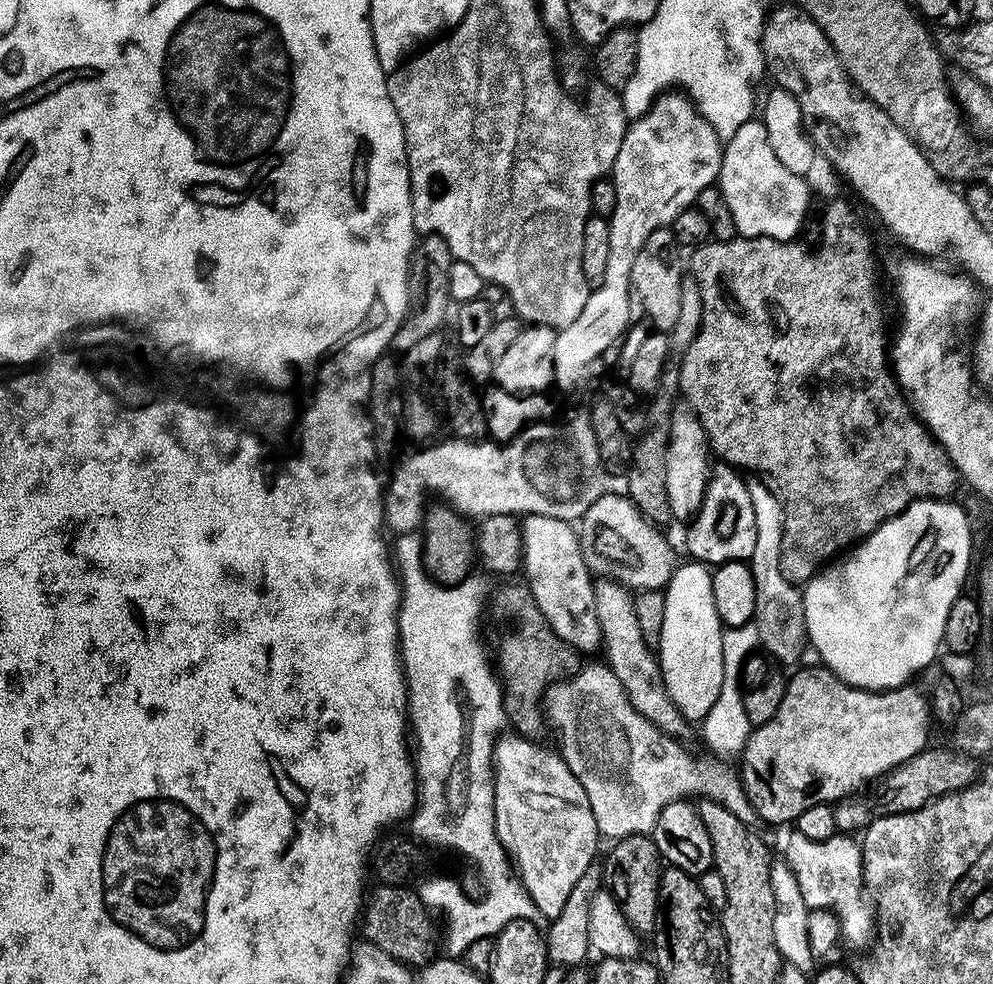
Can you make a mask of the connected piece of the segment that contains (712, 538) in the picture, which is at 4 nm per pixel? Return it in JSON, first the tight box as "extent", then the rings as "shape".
{"extent":[688,472,756,566],"shape":[[[716,472],[711,477],[704,501],[700,504],[700,510],[691,521],[692,529],[688,532],[688,552],[693,561],[705,566],[715,566],[742,560],[751,561],[754,554],[754,542],[756,541],[756,527],[754,526],[754,502],[751,501],[751,487],[749,481],[744,481],[736,472]]]}

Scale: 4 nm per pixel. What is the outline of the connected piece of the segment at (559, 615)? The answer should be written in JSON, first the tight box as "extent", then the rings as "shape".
{"extent":[520,515,602,654],"shape":[[[525,515],[520,537],[524,547],[523,579],[554,634],[575,648],[577,653],[585,654],[595,648],[597,651],[602,641],[594,598],[594,576],[584,561],[577,529],[566,520]]]}

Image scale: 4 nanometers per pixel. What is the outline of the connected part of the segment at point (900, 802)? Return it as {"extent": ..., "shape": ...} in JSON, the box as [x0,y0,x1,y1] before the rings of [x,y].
{"extent":[832,747,977,834],"shape":[[[929,747],[927,750],[918,753],[914,758],[899,764],[893,772],[886,773],[875,789],[875,791],[877,790],[876,796],[857,794],[839,801],[832,810],[837,833],[856,834],[859,828],[867,829],[872,821],[879,816],[913,812],[922,806],[931,804],[940,796],[948,796],[951,792],[961,792],[964,788],[967,788],[977,779],[977,761],[963,752],[945,748]]]}

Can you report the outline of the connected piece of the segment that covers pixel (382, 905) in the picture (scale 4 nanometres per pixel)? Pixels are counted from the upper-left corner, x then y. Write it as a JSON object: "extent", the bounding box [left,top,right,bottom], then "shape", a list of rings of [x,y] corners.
{"extent":[362,886,437,966],"shape":[[[376,886],[373,892],[371,889],[362,909],[362,936],[401,964],[423,966],[431,964],[437,955],[436,928],[432,919],[433,913],[408,886]]]}

